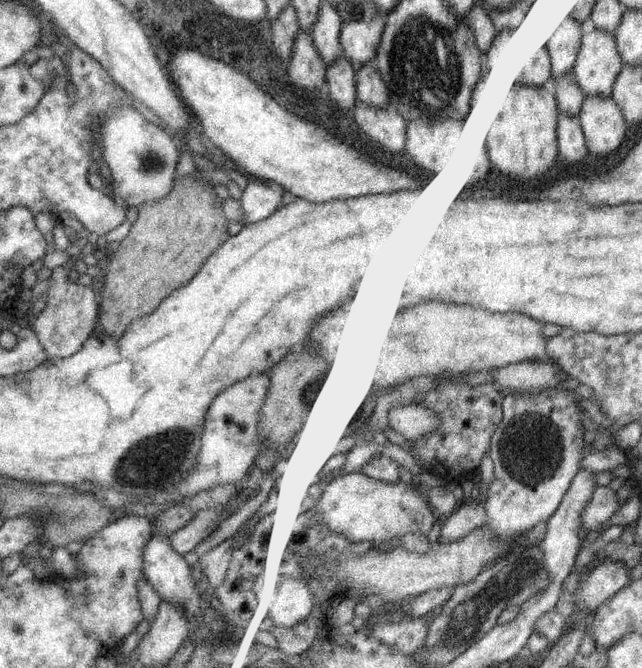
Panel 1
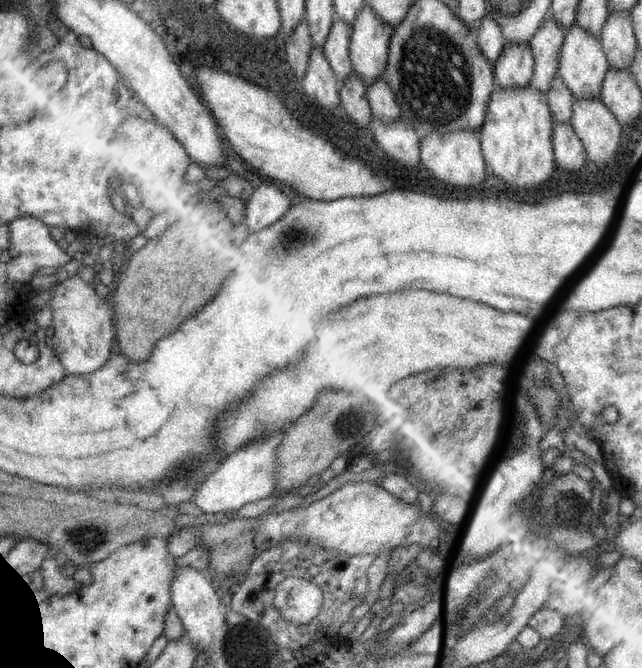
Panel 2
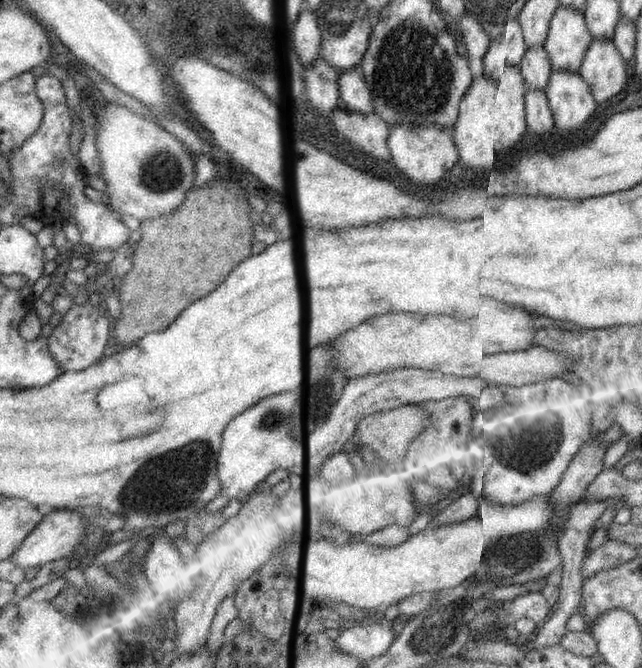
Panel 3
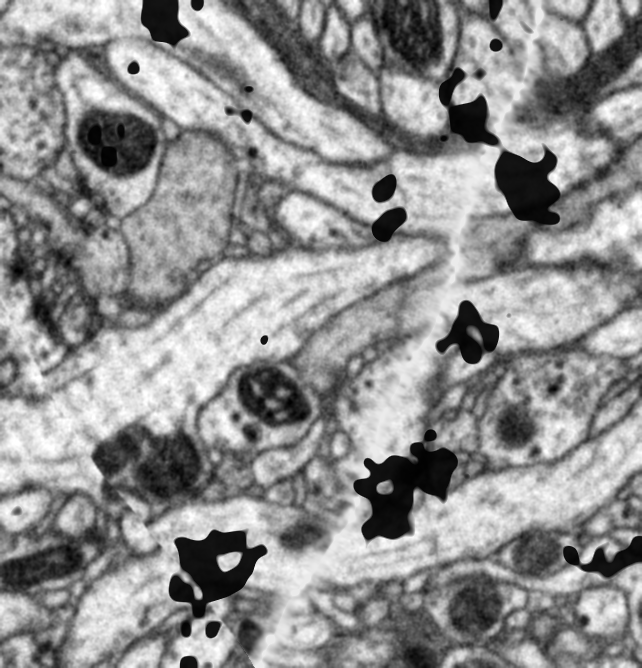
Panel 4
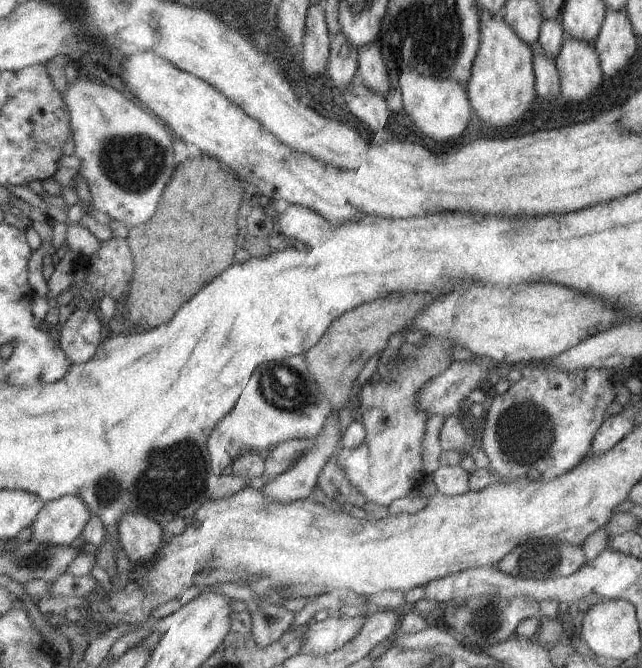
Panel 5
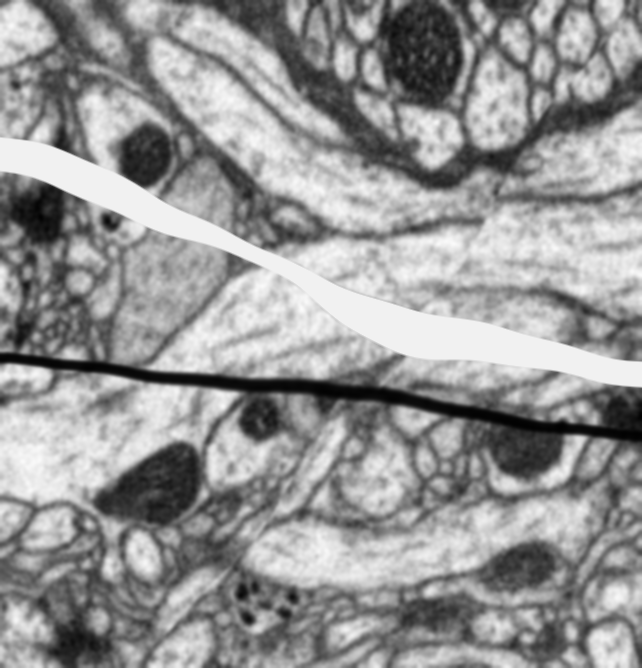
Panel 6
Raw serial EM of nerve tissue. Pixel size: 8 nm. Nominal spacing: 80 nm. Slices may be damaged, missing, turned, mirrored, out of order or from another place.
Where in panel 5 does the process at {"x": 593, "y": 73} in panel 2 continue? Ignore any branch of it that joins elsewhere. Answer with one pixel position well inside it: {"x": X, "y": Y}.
{"x": 581, "y": 14}

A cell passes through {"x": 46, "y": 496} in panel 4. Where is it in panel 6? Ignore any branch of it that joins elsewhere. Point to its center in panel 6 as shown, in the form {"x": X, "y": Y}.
{"x": 0, "y": 519}

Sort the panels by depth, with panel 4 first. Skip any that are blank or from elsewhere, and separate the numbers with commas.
4, 5, 6, 3, 1, 2

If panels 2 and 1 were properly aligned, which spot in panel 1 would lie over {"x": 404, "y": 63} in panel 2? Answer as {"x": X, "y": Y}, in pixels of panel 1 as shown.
{"x": 396, "y": 62}

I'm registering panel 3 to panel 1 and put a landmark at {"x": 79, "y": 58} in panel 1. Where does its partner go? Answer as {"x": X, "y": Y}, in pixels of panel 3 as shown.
{"x": 82, "y": 73}

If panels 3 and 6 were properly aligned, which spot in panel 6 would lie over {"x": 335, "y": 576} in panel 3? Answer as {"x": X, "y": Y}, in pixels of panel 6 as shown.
{"x": 349, "y": 562}

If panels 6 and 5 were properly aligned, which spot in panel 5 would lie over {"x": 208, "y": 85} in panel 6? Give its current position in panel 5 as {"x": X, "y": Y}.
{"x": 205, "y": 103}

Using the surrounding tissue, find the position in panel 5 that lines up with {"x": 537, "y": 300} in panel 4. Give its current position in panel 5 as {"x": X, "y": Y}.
{"x": 545, "y": 307}

